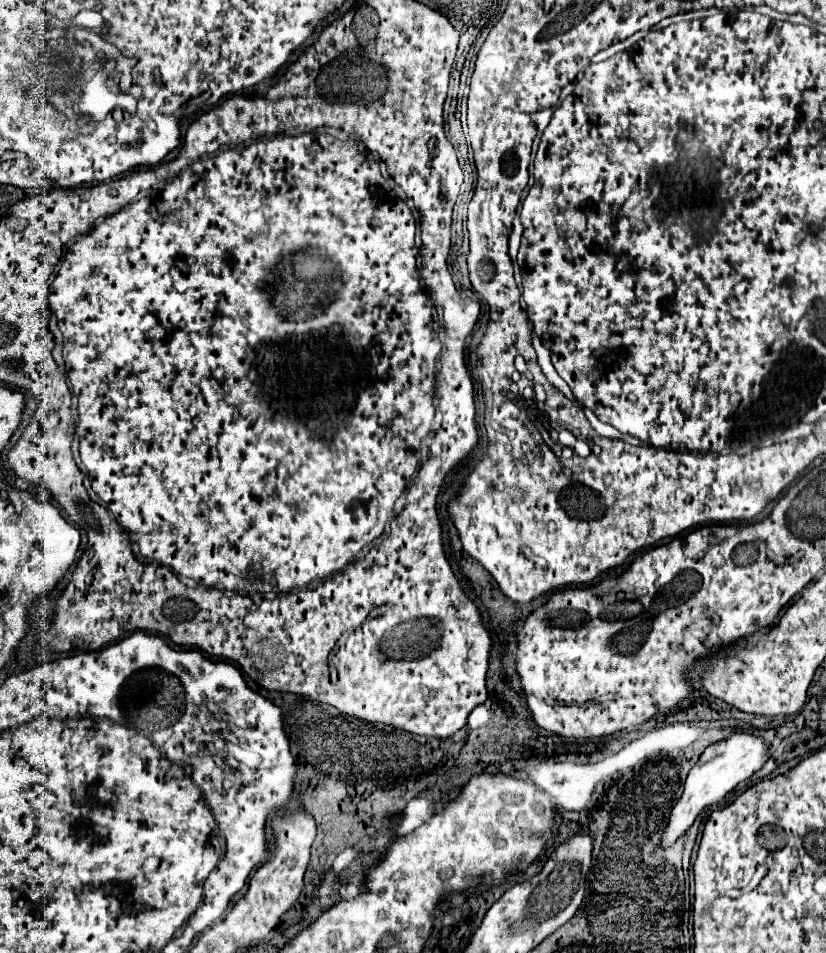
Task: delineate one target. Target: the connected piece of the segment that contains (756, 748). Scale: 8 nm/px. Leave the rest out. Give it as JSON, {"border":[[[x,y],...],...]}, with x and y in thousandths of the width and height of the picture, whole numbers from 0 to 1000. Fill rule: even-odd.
{"border":[[[886,770],[884,774],[857,783],[850,789],[845,802],[835,808],[835,812],[831,816],[828,831],[821,837],[818,846],[814,848],[811,858],[809,858],[806,867],[804,867],[804,873],[801,873],[801,879],[799,879],[799,888],[801,890],[811,890],[823,877],[828,877],[835,871],[835,867],[840,865],[843,856],[852,848],[857,848],[862,844],[869,844],[884,829],[889,829],[896,821],[901,821],[915,808],[920,808],[923,802],[930,795],[932,795],[930,783],[925,781],[925,776],[920,772],[913,772],[913,770]]]}

